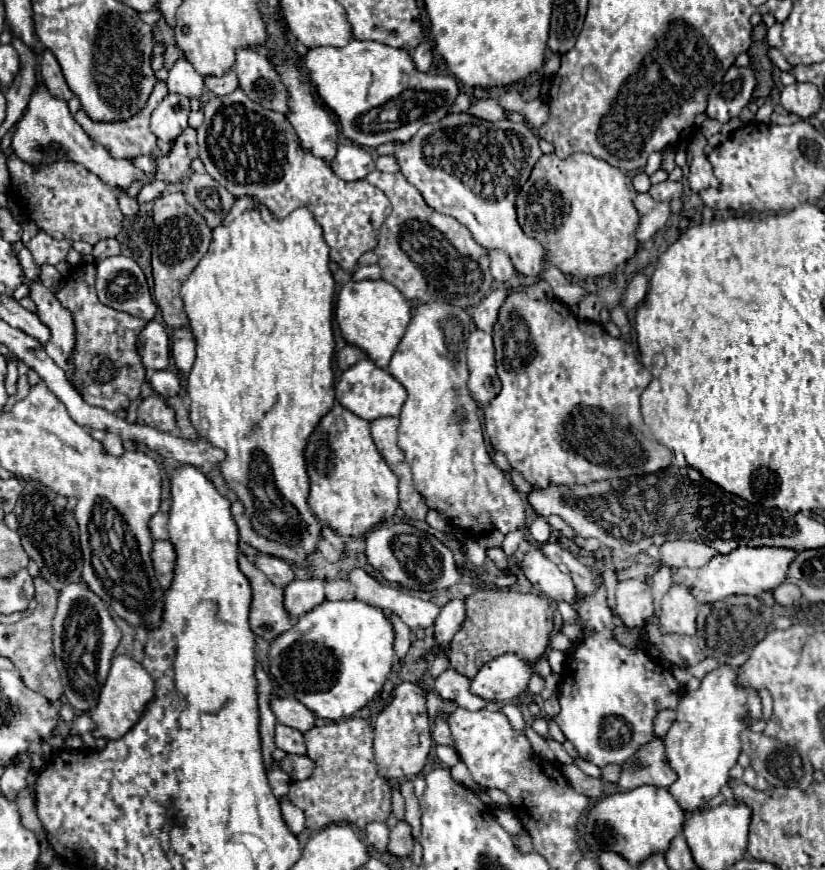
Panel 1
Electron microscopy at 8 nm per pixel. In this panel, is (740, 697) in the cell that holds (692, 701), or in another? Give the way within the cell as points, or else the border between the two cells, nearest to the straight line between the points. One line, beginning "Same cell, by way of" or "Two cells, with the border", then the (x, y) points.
Same cell, by way of (695, 710), (720, 701)

